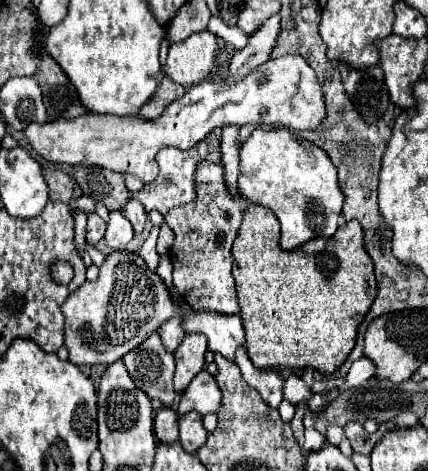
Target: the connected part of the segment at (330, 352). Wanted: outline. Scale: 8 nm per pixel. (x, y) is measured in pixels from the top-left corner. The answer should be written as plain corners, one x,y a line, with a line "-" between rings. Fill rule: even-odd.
249,203
243,211
243,223
233,243
233,277
237,283
237,299
247,337
245,349
249,359
261,369
309,367
329,375
351,353
357,325
363,321
377,295
373,263
363,249
363,229
359,221
349,221
345,227
339,227
333,237
307,241
307,245
293,251
283,251
279,247
279,238
280,224
274,213
257,203

